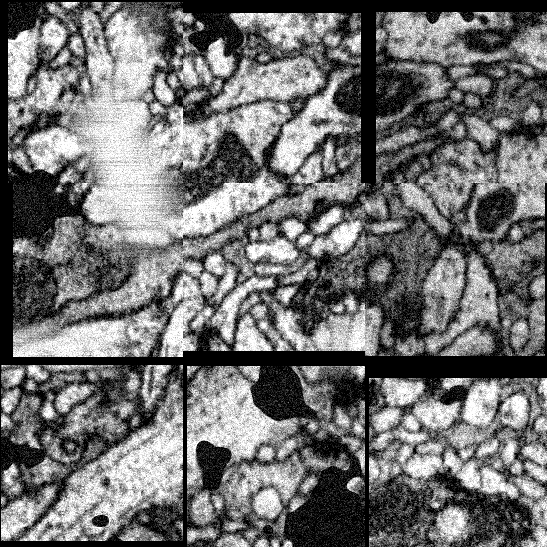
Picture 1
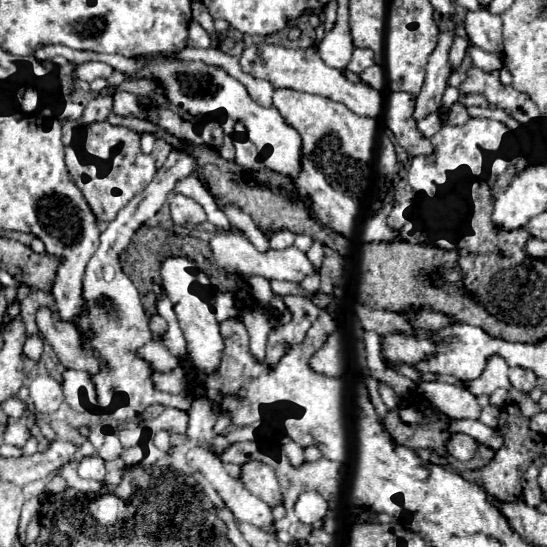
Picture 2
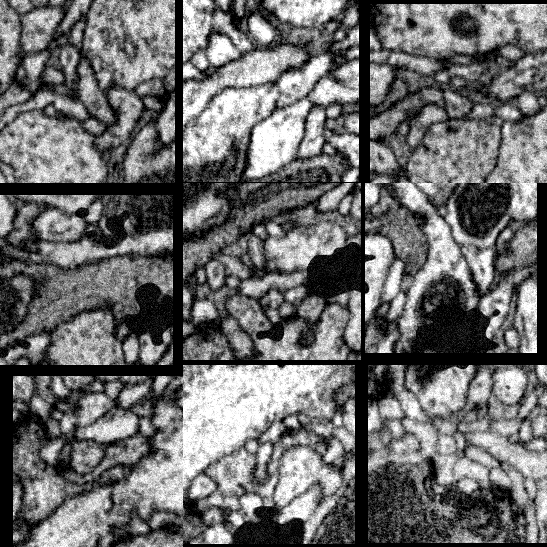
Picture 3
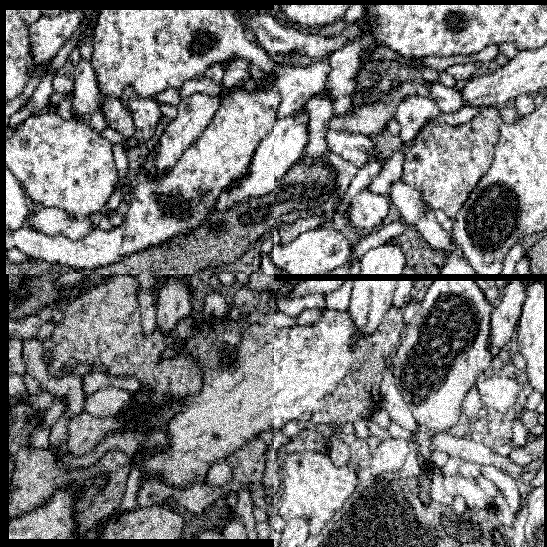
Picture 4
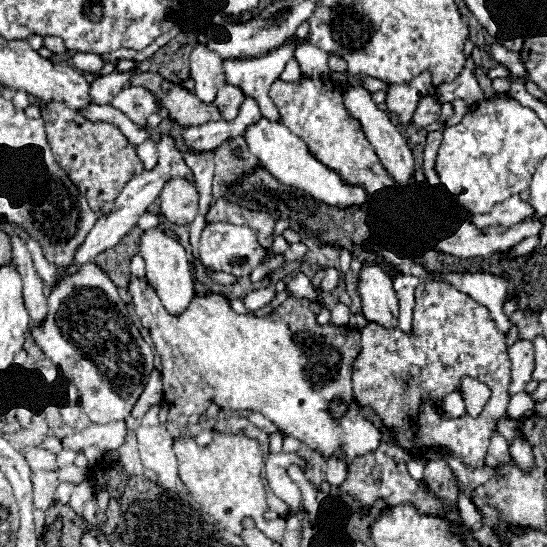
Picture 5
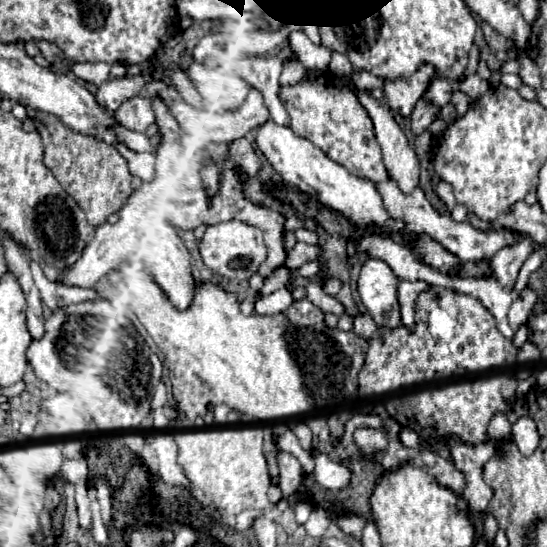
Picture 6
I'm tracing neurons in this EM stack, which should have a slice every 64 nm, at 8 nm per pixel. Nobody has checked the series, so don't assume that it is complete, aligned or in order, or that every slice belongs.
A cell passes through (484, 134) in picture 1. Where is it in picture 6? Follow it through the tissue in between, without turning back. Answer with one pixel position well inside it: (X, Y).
(111, 94)

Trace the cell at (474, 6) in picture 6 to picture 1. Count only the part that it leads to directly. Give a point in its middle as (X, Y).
(53, 37)

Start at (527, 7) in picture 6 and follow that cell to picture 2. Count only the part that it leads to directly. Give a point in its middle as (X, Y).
(505, 0)

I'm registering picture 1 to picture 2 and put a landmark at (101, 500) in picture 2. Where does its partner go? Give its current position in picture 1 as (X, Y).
(458, 512)

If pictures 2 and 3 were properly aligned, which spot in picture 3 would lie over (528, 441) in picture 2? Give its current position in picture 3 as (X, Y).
(20, 453)

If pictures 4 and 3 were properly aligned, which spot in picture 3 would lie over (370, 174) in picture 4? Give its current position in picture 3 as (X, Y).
(375, 173)

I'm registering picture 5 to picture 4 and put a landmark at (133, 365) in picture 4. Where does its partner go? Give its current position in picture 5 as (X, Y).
(421, 374)

